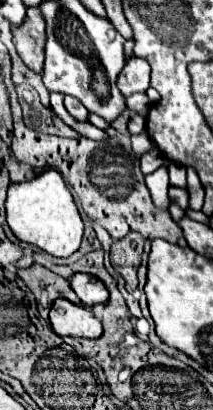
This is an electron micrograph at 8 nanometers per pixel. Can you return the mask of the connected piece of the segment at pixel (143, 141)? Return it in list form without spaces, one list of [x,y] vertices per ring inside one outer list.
[[[147,133],[133,135],[131,137],[132,148],[137,156],[140,159],[145,153],[151,150],[154,146],[153,141],[149,139]]]

